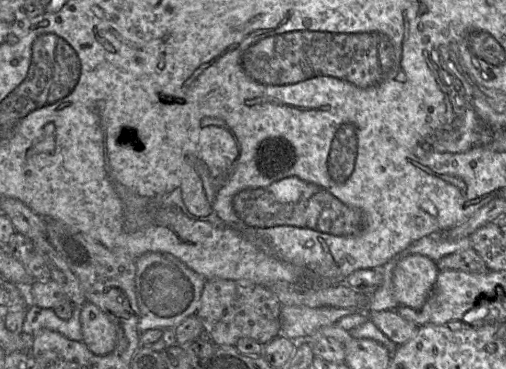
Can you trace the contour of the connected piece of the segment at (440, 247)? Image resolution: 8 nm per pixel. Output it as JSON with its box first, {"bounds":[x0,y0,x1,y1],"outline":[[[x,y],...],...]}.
{"bounds":[399,235,471,262],"outline":[[[430,235],[413,242],[403,251],[399,252],[399,254],[401,260],[409,255],[419,254],[437,262],[445,256],[471,247],[470,237],[448,241],[440,238],[438,235]]]}

